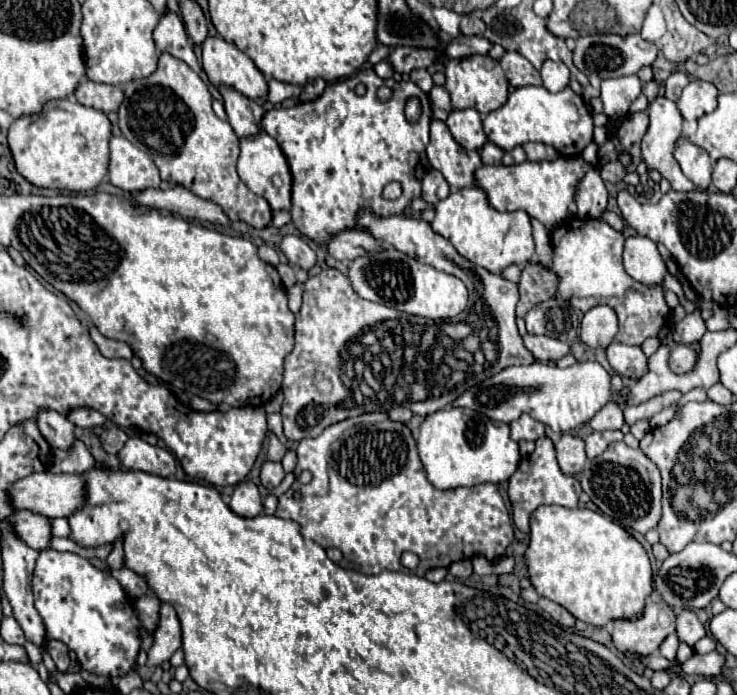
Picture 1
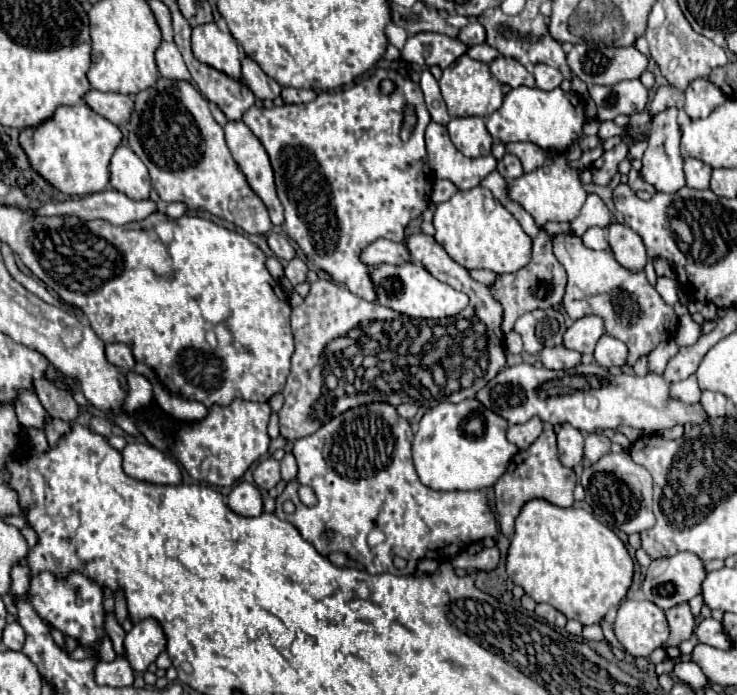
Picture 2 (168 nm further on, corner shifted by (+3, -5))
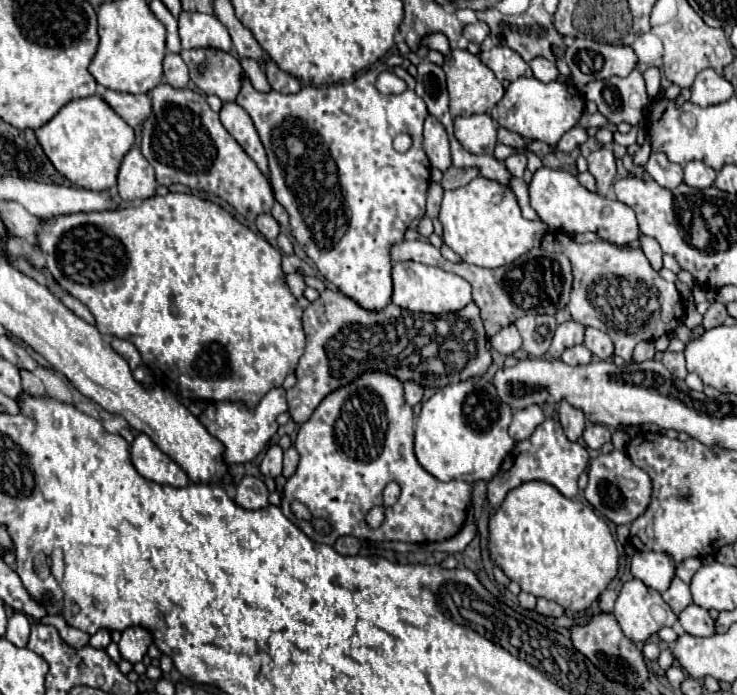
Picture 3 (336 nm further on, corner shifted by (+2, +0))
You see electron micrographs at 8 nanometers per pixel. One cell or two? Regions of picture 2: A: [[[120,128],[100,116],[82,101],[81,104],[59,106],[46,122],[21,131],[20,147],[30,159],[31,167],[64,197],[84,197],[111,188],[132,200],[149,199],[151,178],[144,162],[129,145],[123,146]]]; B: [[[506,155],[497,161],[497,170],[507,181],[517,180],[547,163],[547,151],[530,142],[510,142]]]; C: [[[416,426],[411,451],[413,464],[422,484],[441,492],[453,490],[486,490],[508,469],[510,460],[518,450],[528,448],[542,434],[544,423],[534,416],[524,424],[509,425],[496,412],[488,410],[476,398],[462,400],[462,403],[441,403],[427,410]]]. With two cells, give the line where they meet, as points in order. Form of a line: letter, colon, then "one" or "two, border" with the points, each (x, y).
A: two, border (121, 145), (113, 152), (110, 158), (108, 187)
B: two, border (507, 151), (517, 157), (525, 173)
C: two, border (509, 425), (506, 430), (506, 438), (519, 449)

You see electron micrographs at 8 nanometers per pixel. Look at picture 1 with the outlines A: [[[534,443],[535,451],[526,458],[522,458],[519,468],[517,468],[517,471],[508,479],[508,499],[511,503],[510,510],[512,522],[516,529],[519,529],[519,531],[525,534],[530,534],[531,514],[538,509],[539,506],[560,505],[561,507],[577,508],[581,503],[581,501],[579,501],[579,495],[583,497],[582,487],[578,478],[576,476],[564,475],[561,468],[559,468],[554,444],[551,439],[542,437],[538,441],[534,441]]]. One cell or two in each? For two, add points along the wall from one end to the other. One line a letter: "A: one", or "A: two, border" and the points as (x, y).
A: one

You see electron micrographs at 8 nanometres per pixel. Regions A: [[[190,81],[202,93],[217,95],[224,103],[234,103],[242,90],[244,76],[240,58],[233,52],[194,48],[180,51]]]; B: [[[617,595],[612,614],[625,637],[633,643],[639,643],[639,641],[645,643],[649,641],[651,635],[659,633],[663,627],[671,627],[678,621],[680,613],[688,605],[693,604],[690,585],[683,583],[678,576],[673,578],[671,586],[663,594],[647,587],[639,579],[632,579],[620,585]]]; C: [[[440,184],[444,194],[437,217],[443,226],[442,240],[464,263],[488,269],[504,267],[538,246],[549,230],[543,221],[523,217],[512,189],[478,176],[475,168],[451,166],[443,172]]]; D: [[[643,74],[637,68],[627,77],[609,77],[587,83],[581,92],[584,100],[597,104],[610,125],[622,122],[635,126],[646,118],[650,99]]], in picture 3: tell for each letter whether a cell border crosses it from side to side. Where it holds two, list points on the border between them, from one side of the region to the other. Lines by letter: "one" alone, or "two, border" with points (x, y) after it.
A: one
B: two, border (662, 594), (662, 600), (677, 616)
C: two, border (478, 176), (475, 176), (462, 186), (444, 190)
D: one

